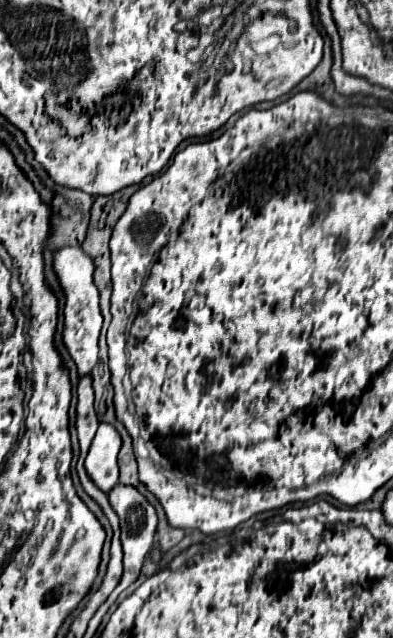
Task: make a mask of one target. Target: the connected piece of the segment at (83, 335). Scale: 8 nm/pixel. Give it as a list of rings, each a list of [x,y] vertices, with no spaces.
[[[67,247],[61,249],[55,255],[55,271],[59,275],[61,287],[65,289],[65,331],[63,331],[63,341],[69,349],[69,355],[73,357],[79,377],[89,375],[97,363],[97,339],[101,331],[101,311],[99,311],[99,295],[97,287],[93,285],[93,261],[79,249],[79,247]]]

